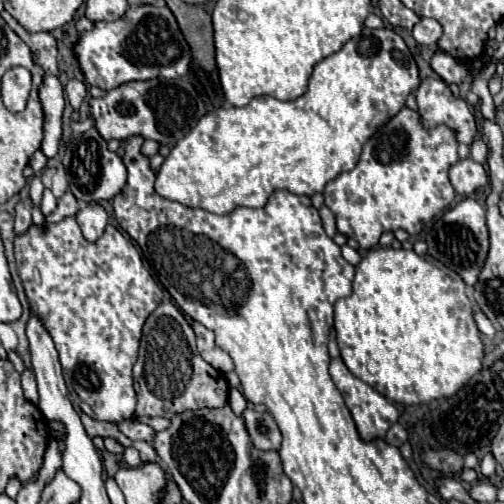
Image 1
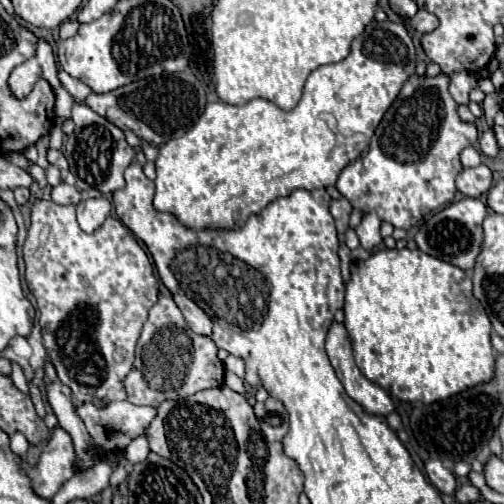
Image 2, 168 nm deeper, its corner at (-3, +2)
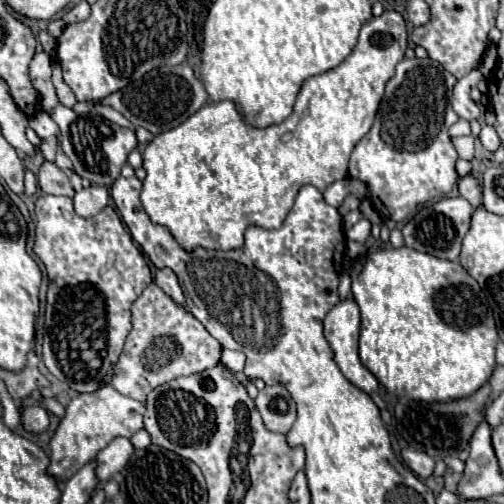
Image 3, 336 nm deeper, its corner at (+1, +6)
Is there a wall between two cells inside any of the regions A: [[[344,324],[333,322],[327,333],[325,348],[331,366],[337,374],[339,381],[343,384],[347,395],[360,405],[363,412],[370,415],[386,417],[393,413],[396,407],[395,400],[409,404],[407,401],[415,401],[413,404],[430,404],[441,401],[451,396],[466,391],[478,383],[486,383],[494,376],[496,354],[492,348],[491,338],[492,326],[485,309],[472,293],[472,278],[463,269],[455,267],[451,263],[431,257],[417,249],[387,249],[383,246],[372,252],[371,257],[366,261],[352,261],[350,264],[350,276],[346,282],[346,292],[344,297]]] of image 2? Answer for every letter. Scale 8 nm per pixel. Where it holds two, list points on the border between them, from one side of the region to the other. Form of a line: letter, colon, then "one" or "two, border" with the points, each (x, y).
A: two, border (344, 324), (356, 366), (393, 399)

